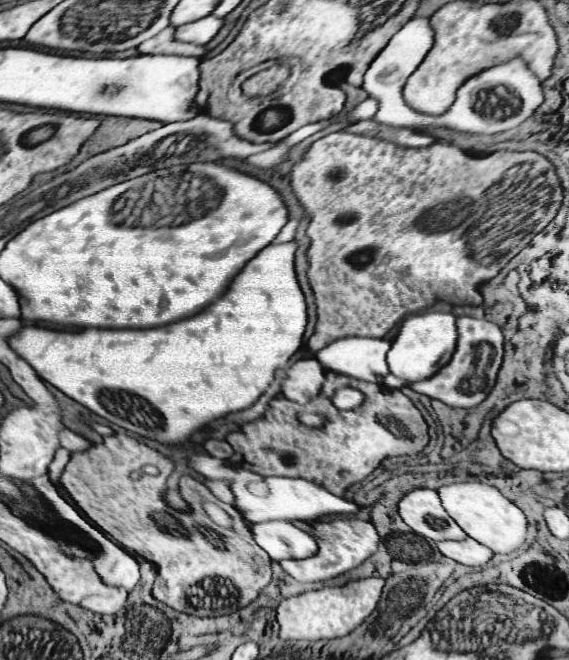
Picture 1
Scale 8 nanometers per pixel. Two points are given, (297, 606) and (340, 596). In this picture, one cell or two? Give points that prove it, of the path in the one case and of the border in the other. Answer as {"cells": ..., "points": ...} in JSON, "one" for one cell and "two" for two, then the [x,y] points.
{"cells":"one","points":[[319,607]]}

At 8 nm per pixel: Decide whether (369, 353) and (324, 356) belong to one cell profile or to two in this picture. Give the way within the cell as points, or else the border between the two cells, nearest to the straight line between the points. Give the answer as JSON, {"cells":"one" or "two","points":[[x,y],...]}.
{"cells":"one","points":[[347,355]]}

